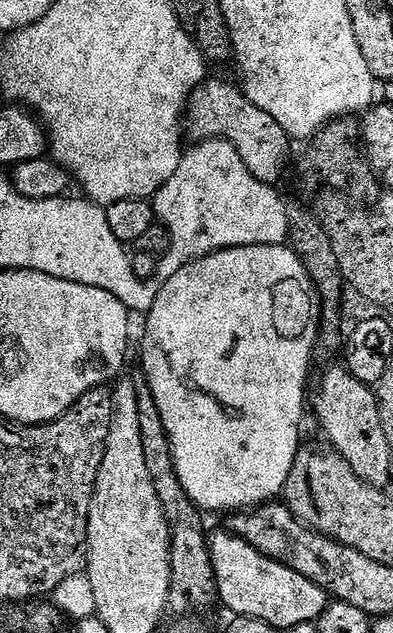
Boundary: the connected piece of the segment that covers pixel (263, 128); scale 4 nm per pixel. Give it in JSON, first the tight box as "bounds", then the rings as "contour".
{"bounds":[184,77,292,185],"contour":[[[214,77],[207,78],[191,93],[185,109],[184,131],[196,143],[207,140],[230,142],[242,156],[247,170],[259,182],[271,185],[278,184],[290,155],[292,157],[292,138],[278,121],[260,107],[256,107],[254,103],[250,103],[237,84],[235,86]]]}

